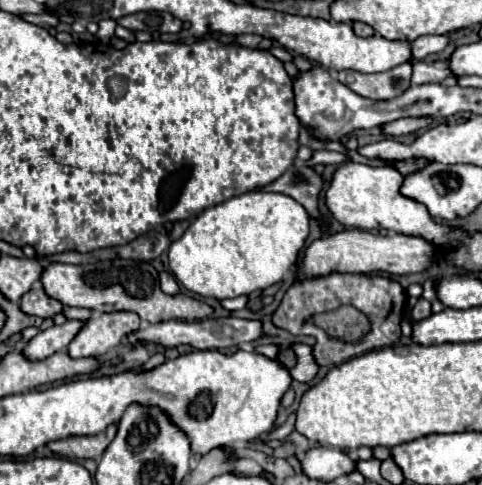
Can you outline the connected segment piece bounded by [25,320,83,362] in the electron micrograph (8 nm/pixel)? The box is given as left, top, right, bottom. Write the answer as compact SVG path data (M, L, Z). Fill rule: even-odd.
M67 320L63 326L51 326L39 332L25 344L25 358L33 362L33 360L45 360L55 352L65 352L67 344L73 340L73 336L79 332L81 326L83 322Z

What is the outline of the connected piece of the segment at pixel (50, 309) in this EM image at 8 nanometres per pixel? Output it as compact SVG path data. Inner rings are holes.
M35 282L33 288L21 296L19 300L21 304L21 310L25 314L31 314L31 316L39 316L39 318L53 318L55 314L63 312L63 306L61 302L57 302L55 298L49 298L41 286L41 282Z

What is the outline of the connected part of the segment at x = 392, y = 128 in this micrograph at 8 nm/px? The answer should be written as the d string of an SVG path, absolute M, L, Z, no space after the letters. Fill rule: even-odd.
M399 118L399 120L393 120L393 122L385 124L383 132L385 134L391 134L391 136L411 134L411 132L417 132L417 130L427 128L431 122L433 122L433 118Z

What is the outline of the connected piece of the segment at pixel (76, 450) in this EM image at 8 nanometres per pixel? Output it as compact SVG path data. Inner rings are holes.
M109 426L105 432L99 432L95 436L71 436L65 440L55 440L49 442L49 450L65 456L65 458L91 458L91 460L99 460L101 454L105 452L105 448L111 444L111 440L115 438L117 428Z

